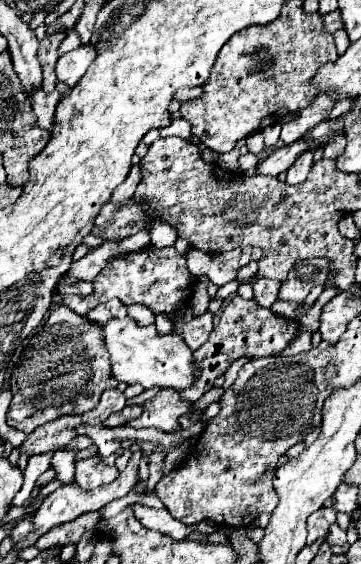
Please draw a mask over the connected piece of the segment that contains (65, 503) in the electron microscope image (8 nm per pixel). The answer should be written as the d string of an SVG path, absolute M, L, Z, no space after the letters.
M134 452L132 458L130 458L130 462L128 462L128 466L120 472L120 476L118 476L112 484L104 484L104 486L100 486L100 488L92 490L92 492L86 492L86 490L82 490L78 484L72 484L72 486L60 486L60 488L54 490L52 494L48 494L48 496L42 500L40 508L36 510L36 524L40 524L40 534L52 530L52 528L58 526L58 524L70 522L70 520L78 518L80 514L98 510L98 508L106 506L108 502L112 502L112 500L116 500L116 498L126 496L126 494L136 486L136 482L138 482L138 462L140 462L140 452Z

